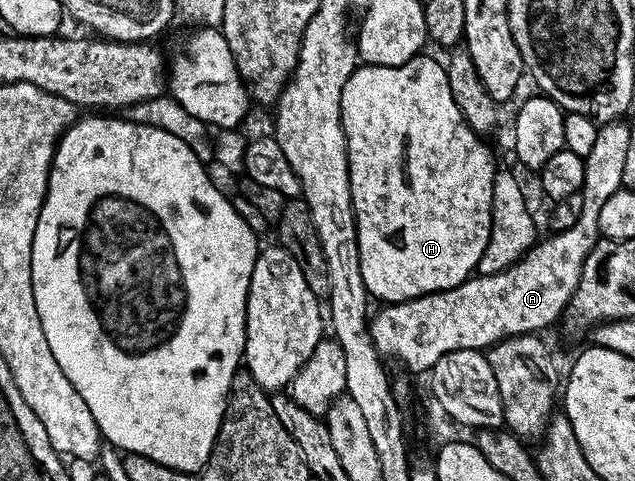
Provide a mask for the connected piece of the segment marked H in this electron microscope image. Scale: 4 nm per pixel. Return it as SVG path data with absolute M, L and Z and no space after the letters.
M417 56L401 66L357 65L350 80L346 80L346 88L342 88L340 119L344 129L344 139L348 145L350 196L352 197L352 211L356 217L362 280L366 284L369 295L373 299L381 298L381 303L384 304L408 302L412 298L421 298L424 294L449 290L462 284L467 278L473 277L474 271L479 267L482 252L486 252L486 244L490 240L492 231L492 189L498 163L492 159L491 152L484 147L485 139L475 134L466 124L462 112L458 112L458 104L454 104L454 96L450 96L445 63L424 57Z

